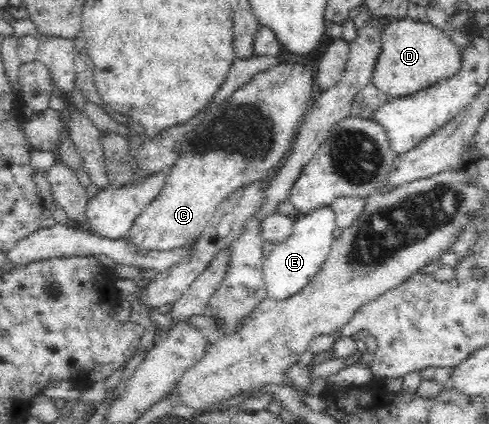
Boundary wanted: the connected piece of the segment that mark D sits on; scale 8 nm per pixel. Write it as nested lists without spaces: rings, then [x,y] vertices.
[[[392,18],[385,24],[380,34],[381,49],[376,57],[371,76],[371,83],[389,97],[403,97],[432,86],[437,80],[450,78],[460,68],[461,49],[441,30],[432,24],[423,24],[410,18]]]

